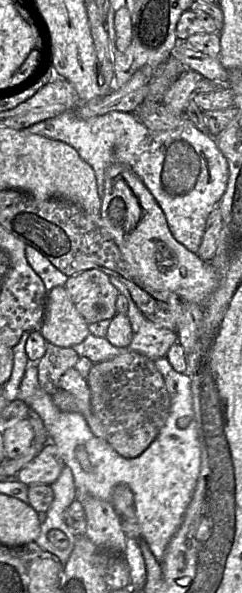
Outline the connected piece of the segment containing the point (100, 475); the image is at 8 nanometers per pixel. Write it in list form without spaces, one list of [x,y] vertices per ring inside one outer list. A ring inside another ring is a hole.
[[[166,357],[155,361],[157,370],[161,373],[170,396],[170,411],[167,420],[158,436],[148,448],[135,458],[125,458],[119,455],[106,440],[93,434],[84,417],[75,412],[61,412],[52,401],[52,395],[41,388],[27,400],[27,405],[34,410],[43,421],[50,440],[57,448],[64,462],[64,466],[71,469],[77,498],[80,495],[91,495],[105,501],[111,501],[113,488],[120,484],[127,484],[133,492],[135,511],[141,528],[141,534],[147,542],[151,552],[159,561],[162,560],[168,544],[181,525],[186,509],[192,499],[194,489],[200,473],[200,444],[197,433],[197,422],[192,404],[191,377],[186,373],[178,373],[173,369]],[[183,417],[189,419],[185,428],[177,425],[177,420]]]

